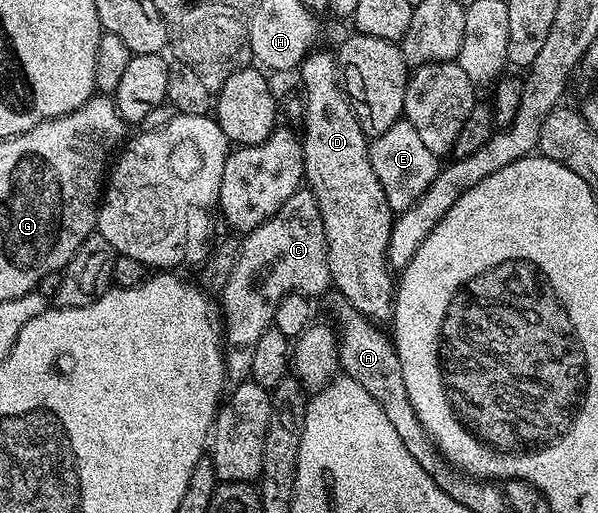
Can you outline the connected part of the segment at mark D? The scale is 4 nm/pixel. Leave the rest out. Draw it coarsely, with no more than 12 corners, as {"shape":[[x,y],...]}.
{"shape":[[333,53],[300,65],[302,173],[333,289],[394,317],[395,211]]}

